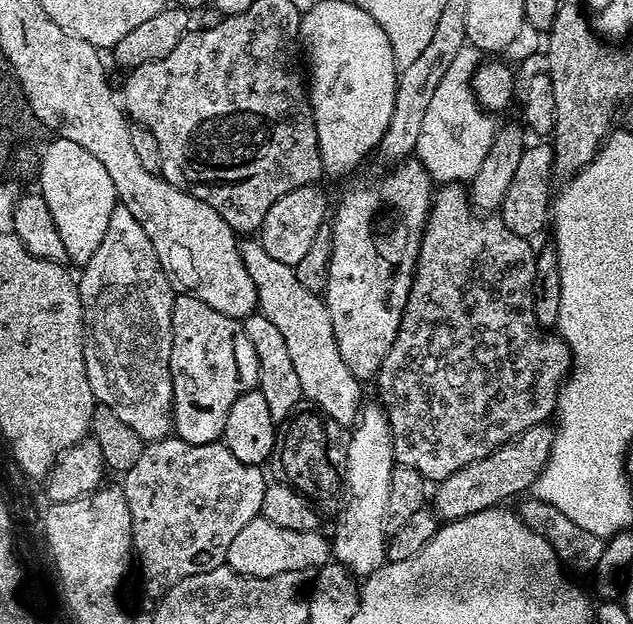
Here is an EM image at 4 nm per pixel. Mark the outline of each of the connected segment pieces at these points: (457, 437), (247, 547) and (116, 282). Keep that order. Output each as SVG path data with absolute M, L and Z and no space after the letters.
M448 182L437 187L431 197L428 218L424 221L424 231L420 234L420 253L416 256L412 289L404 307L400 329L394 338L394 346L390 346L390 354L386 354L379 372L374 377L374 383L380 387L378 400L388 416L388 425L392 431L392 454L395 463L418 470L428 482L445 480L450 474L462 470L462 466L478 458L486 458L486 454L498 450L515 436L521 436L528 428L545 423L555 413L556 397L559 396L566 380L564 341L556 334L541 334L536 327L534 294L538 287L536 283L537 253L532 252L531 246L528 245L531 243L525 237L510 231L499 215L488 214L483 217L485 220L479 220L480 216L472 205L469 193L465 189L463 192L460 188L463 187L459 183Z
M257 518L238 530L238 538L234 538L226 550L226 564L238 574L254 578L270 578L287 572L308 574L323 568L330 560L329 537L320 535L319 531L282 530L282 526L274 526L274 522Z
M118 206L112 211L102 246L94 250L94 258L83 265L81 272L84 273L78 276L78 287L84 307L84 357L92 392L99 403L110 406L110 410L114 410L114 414L118 414L118 418L130 425L144 441L162 440L174 428L170 378L174 284L158 262L158 254L154 254L146 230L142 230L138 218L134 218L128 208Z

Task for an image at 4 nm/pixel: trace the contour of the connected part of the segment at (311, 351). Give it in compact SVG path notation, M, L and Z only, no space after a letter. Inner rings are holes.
M245 239L240 245L240 253L255 282L259 311L278 326L286 342L294 370L298 373L298 382L302 382L303 399L313 400L319 411L334 418L334 422L341 426L355 425L362 411L361 381L349 370L346 362L342 362L327 303L317 293L303 288L293 265L270 258L259 239Z

